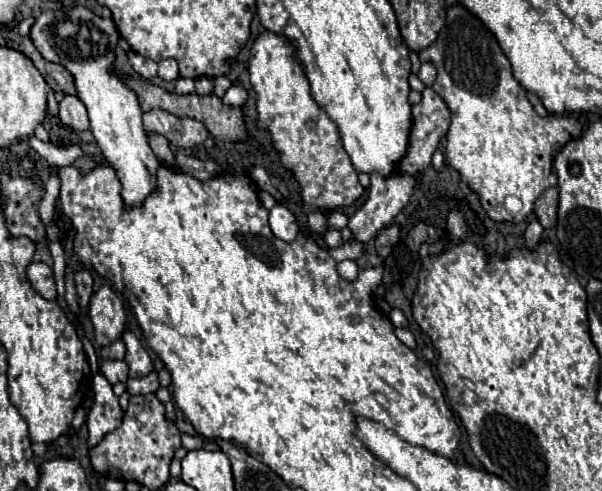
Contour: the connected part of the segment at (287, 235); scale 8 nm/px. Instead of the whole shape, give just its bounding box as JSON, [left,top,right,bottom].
[269,203,299,243]

